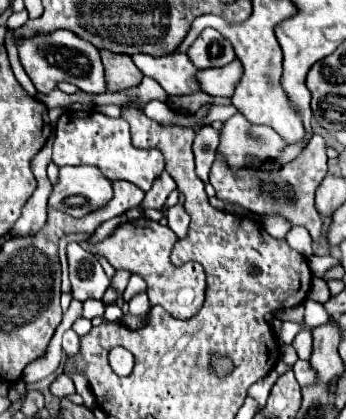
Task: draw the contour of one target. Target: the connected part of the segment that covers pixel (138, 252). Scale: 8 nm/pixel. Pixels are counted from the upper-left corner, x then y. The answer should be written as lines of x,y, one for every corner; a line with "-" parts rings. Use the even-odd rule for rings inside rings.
141,217
121,225
119,229
115,229
111,237
107,237
103,243
95,247
91,247
89,243
81,243
81,245
87,251
101,253
109,263
139,263
141,257
147,257
147,285
149,285
151,305
161,305
167,313
171,313
177,319
189,319
201,309
205,301
206,273
197,262
190,261
181,267
175,267
169,261
169,253
175,241
177,241
177,235
167,225

